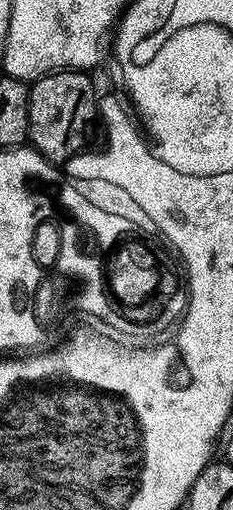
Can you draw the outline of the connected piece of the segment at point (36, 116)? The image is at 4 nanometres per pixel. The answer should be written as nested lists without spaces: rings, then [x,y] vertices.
[[[57,70],[31,83],[28,91],[28,142],[46,161],[65,164],[87,147],[88,133],[98,122],[96,86],[87,73]]]

